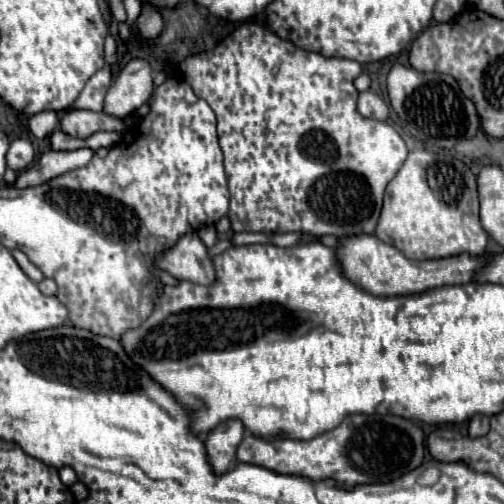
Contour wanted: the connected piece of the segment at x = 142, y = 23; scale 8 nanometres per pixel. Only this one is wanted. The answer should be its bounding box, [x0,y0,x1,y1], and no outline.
[136,5,162,39]

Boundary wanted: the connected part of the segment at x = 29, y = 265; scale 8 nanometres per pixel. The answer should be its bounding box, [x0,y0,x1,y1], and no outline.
[12,249,44,283]

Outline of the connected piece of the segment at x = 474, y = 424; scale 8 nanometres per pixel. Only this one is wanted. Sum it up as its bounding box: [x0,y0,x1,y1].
[468,415,490,437]

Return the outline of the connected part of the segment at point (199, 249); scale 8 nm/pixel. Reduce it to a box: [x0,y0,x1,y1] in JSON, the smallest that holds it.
[158,233,216,287]

